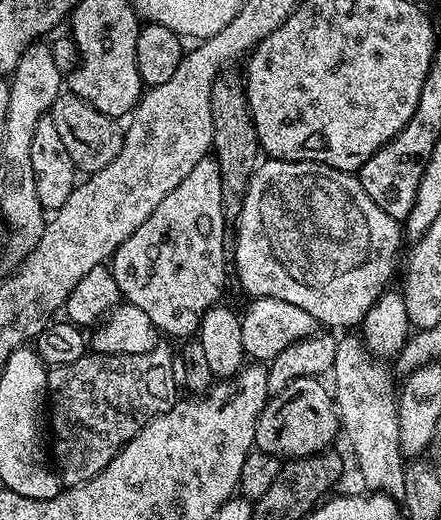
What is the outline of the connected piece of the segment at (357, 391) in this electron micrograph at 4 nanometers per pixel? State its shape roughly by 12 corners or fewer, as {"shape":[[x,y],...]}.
{"shape":[[350,332],[332,397],[371,491],[404,496],[395,375]]}

